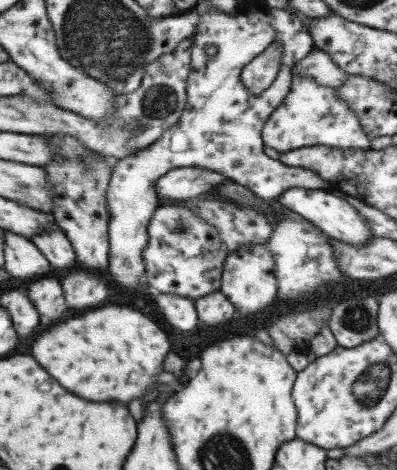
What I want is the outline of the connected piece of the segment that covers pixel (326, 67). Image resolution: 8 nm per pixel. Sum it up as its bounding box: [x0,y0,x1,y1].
[290,49,348,87]

